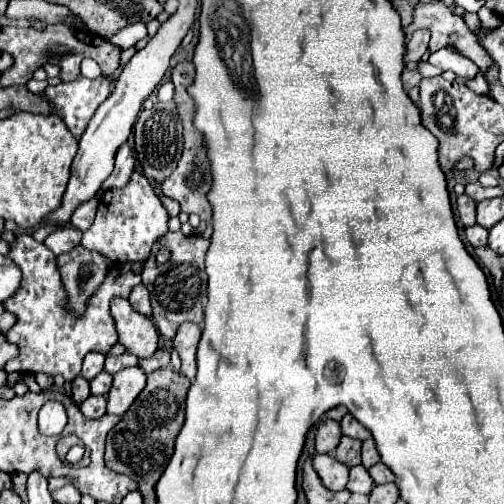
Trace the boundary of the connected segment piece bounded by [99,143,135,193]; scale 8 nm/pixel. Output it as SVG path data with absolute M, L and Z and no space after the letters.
M123 143L119 149L117 149L117 155L115 155L115 169L113 173L103 181L101 185L101 193L105 193L107 189L113 189L113 187L123 187L131 173L135 169L135 159L133 159L133 153L131 153L131 147L127 143Z

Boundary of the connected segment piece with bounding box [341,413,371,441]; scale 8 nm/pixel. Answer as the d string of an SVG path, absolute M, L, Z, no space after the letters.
M349 413L341 419L341 431L343 431L343 435L355 437L355 439L359 439L359 441L365 441L365 439L371 437L371 433L369 433L353 415L349 415Z

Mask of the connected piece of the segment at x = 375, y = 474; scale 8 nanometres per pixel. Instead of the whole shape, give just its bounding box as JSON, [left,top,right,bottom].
[369,463,395,485]

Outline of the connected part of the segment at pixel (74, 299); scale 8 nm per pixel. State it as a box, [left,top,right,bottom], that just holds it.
[57,245,111,311]

